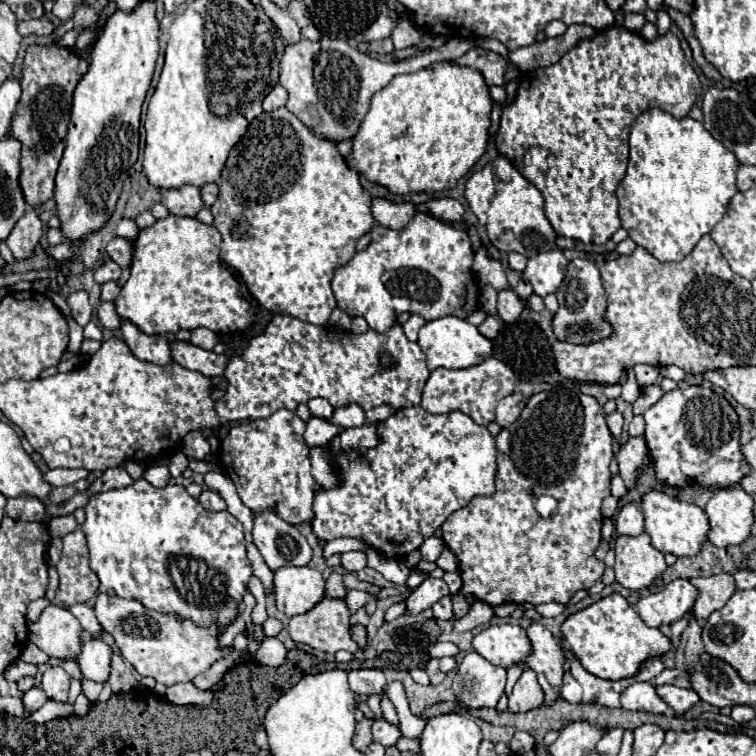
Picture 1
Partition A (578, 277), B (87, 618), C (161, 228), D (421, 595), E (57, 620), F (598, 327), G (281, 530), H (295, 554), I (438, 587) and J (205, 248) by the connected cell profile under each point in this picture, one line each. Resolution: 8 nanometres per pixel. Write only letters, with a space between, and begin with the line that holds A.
A F
B
C J
D I
E
G H

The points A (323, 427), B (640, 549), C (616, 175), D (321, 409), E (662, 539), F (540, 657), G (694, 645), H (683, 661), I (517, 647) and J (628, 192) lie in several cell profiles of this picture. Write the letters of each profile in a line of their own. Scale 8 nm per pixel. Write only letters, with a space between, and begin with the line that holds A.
A
B
C
D
E
F
G H
I
J

